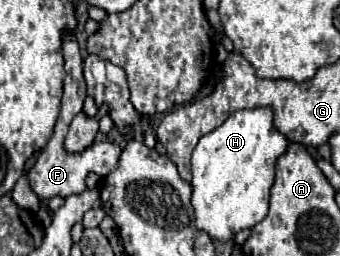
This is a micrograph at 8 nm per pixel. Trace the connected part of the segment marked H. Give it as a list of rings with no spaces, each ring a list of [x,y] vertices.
[[[254,108],[238,110],[230,114],[224,124],[220,124],[210,134],[202,136],[192,152],[192,206],[194,222],[198,230],[204,230],[214,240],[230,240],[238,230],[252,228],[266,218],[270,188],[274,184],[276,160],[286,152],[290,140],[280,134],[272,124],[272,108]]]

